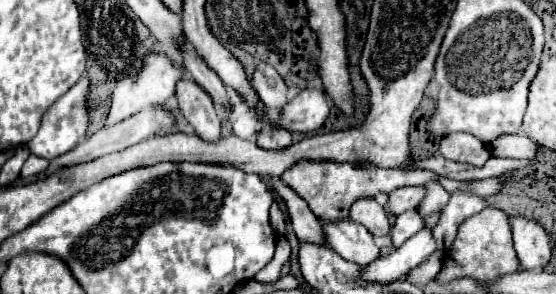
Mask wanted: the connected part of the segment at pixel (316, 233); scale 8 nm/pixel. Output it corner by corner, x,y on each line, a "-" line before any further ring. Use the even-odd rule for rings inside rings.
270,178
270,186
284,200
298,240
324,244
322,228
320,228
316,216
312,214
312,210
308,210
308,204
302,198
296,198
296,194
292,194
292,190
288,190
288,186
284,186
284,182
280,182
280,178

